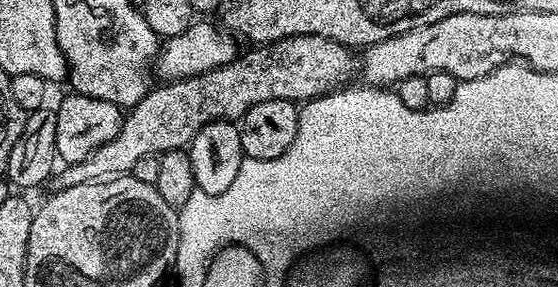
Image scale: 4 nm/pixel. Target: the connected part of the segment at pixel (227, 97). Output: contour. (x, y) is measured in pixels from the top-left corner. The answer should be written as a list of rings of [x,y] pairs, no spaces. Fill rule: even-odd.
[[[284,35],[272,43],[261,43],[248,50],[252,51],[237,54],[231,63],[200,75],[153,86],[146,97],[121,118],[116,135],[91,153],[91,174],[104,177],[109,173],[128,173],[143,155],[159,156],[165,151],[187,148],[205,123],[213,119],[239,120],[250,105],[263,99],[317,99],[347,84],[352,66],[358,63],[349,44],[321,35]]]

